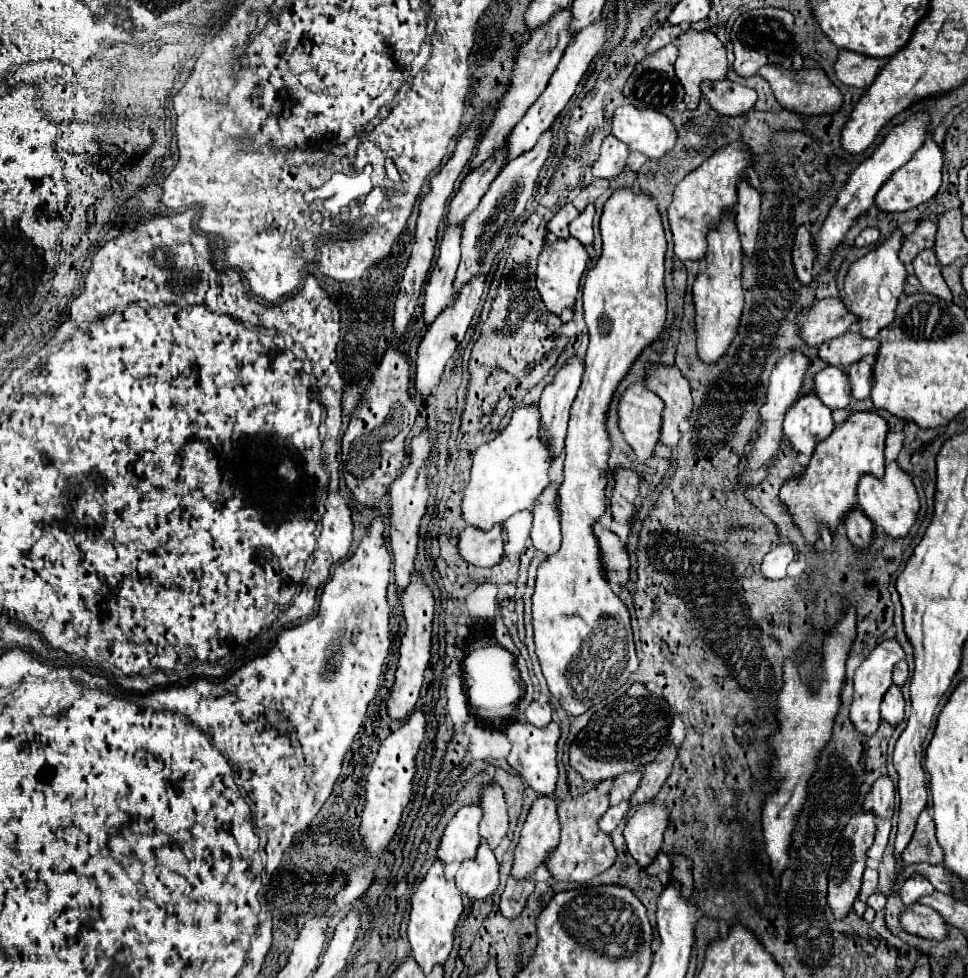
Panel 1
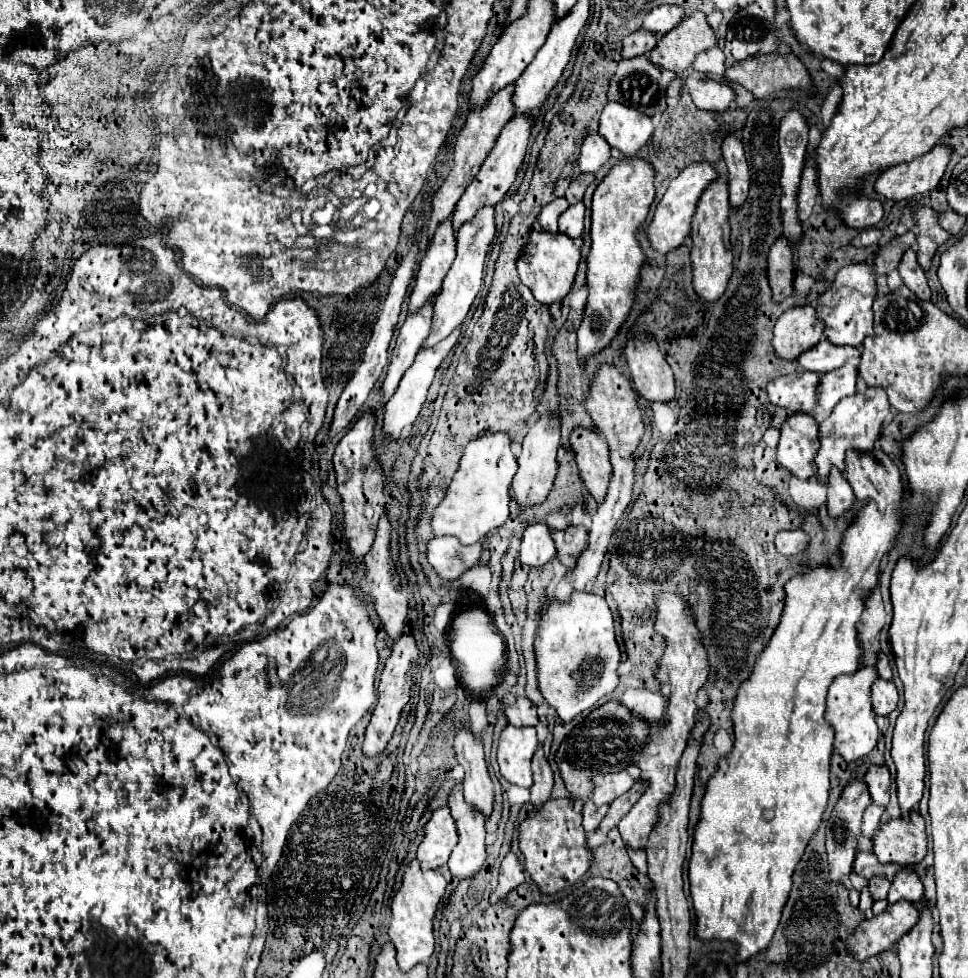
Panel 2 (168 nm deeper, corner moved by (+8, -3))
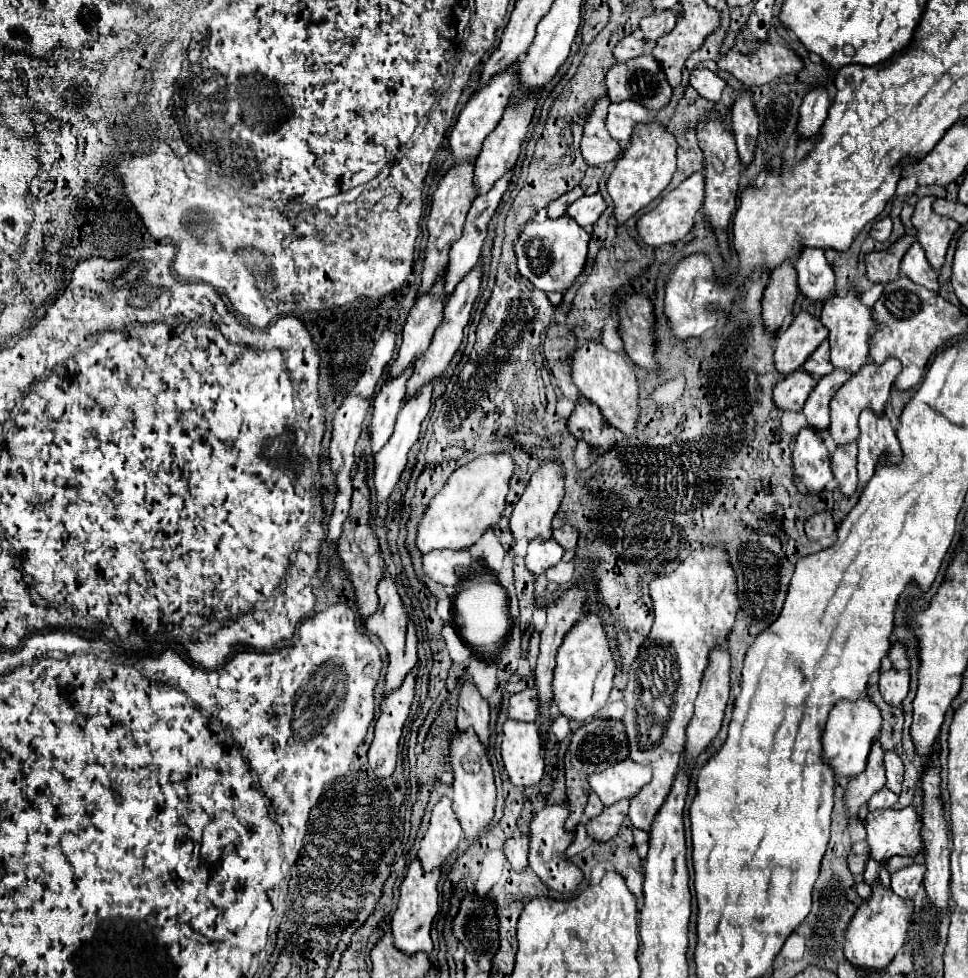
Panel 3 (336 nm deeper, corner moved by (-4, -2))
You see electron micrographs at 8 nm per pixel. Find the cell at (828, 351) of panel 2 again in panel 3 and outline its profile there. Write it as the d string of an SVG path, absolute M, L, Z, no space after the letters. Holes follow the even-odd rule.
M825 339L825 341L817 347L817 351L805 361L803 369L805 369L807 373L813 373L815 379L821 379L823 375L831 373L831 371L833 371L833 365L831 365L831 361L827 359L827 353L829 353L829 345L827 345L827 339Z

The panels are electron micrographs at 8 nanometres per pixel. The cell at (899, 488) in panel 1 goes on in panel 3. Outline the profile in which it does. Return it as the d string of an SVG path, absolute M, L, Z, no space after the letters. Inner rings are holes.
M871 411L861 413L859 417L859 457L857 457L857 469L859 469L859 483L865 485L879 463L883 455L889 455L891 463L901 461L901 447L897 441L897 435L889 423L887 417L875 417Z

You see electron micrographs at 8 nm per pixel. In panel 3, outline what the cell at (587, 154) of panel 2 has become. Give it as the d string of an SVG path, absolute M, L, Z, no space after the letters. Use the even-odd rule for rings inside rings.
M603 97L595 105L589 119L585 121L581 153L583 153L583 159L587 161L587 165L591 165L591 167L603 167L621 155L619 143L613 137L609 137L609 133L605 129L605 115L607 115L609 103L611 103L609 97Z

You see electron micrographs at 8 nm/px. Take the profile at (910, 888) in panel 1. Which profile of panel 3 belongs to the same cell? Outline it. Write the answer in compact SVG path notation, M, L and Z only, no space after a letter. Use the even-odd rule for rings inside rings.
M913 863L909 867L899 869L893 877L891 877L891 889L899 895L899 897L915 897L915 893L919 891L919 887L923 885L925 879L925 867L919 863Z

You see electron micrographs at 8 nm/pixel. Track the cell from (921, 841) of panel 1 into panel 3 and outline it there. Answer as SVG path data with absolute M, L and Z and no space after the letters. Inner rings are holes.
M915 807L869 811L865 817L871 859L883 861L893 855L917 857L923 851L923 821Z

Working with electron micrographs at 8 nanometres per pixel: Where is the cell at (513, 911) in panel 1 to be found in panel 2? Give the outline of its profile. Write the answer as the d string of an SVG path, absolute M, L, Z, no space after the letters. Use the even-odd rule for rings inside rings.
M509 852L503 860L501 860L501 868L499 868L499 886L497 890L493 892L493 898L491 902L497 902L497 900L503 900L513 888L517 888L519 884L523 884L525 876L523 876L523 868L519 864L519 858Z

